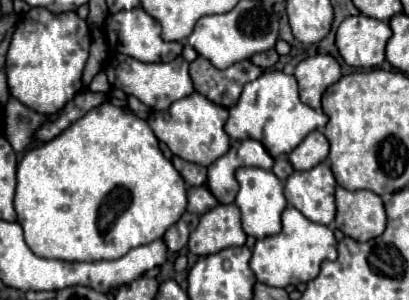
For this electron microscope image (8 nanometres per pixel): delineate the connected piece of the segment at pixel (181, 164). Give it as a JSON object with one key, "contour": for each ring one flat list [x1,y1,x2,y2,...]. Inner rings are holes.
{"contour":[[172,157,172,163,176,167,176,171,182,175,182,179,186,181,186,185,204,185,206,183,206,167,204,165,196,165,196,163,190,163,190,161,184,161,180,157]]}

